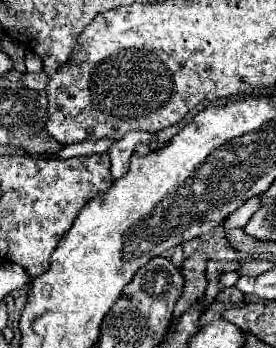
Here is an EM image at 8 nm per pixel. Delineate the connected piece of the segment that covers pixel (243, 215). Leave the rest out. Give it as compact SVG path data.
M260 197L248 199L236 213L230 213L230 217L224 221L224 229L234 229L234 227L244 227L252 213L260 207Z

